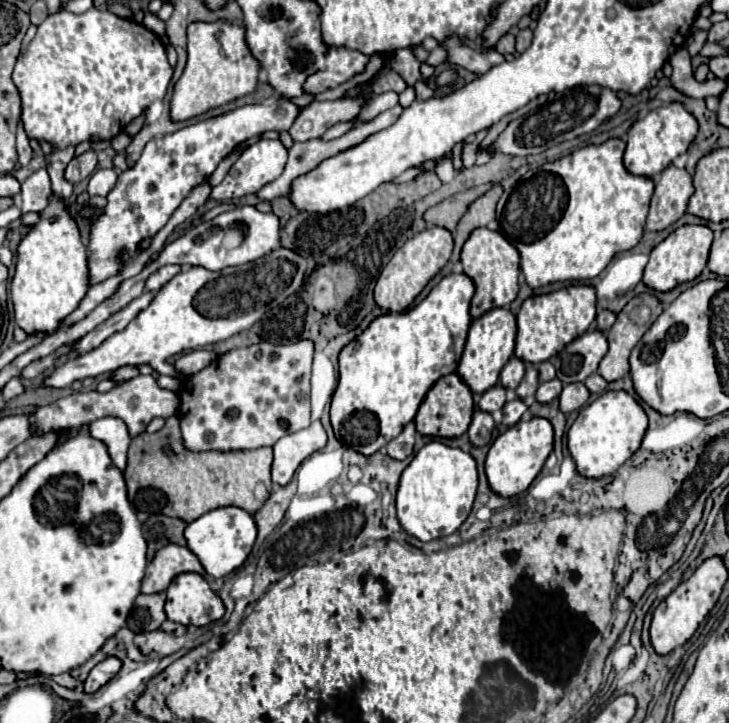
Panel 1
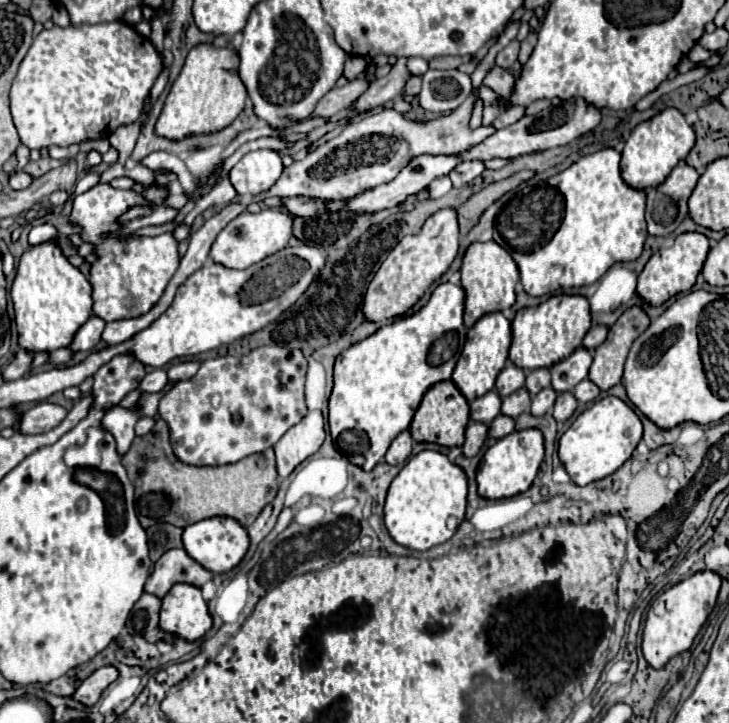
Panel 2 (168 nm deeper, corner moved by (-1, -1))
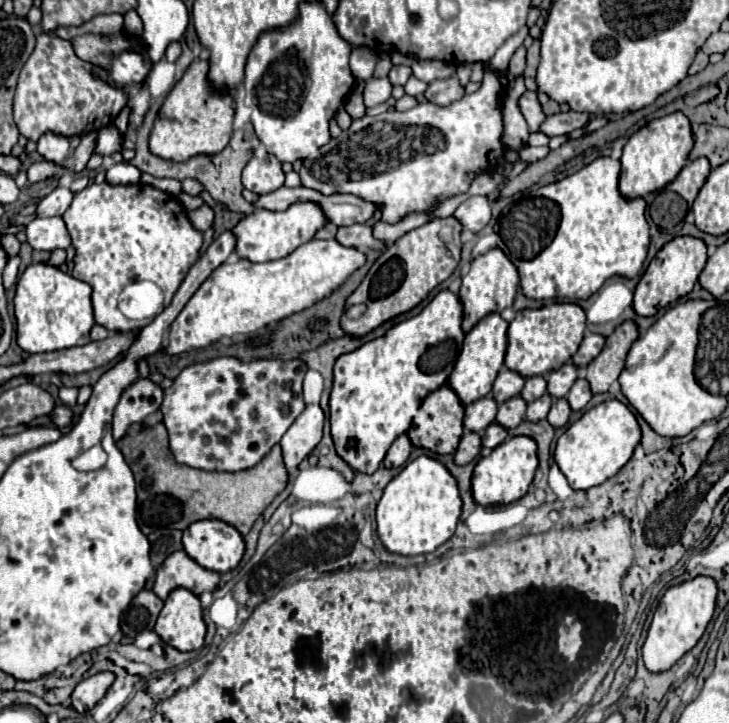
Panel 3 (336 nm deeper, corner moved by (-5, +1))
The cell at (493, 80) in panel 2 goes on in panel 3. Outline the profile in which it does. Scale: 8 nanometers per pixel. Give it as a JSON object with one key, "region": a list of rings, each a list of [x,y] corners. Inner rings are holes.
{"region":[[[526,91],[526,93],[522,95],[522,99],[520,99],[520,107],[522,107],[524,119],[528,121],[530,131],[538,131],[540,125],[542,125],[542,121],[546,119],[546,115],[544,115],[544,111],[542,111],[542,105],[540,105],[536,93]]]}

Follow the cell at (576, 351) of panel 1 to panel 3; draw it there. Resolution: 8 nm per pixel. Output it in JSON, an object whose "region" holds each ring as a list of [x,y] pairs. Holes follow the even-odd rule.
{"region":[[[568,361],[564,363],[560,369],[552,371],[548,375],[548,393],[554,397],[554,399],[560,399],[560,397],[566,397],[572,383],[576,381],[578,377],[578,369]]]}

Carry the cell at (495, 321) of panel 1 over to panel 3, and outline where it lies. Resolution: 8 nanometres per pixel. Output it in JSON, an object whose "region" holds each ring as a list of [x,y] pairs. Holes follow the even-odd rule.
{"region":[[[490,313],[478,325],[474,325],[472,331],[466,333],[462,351],[460,351],[458,361],[450,373],[450,379],[448,379],[448,387],[458,395],[462,405],[474,403],[490,393],[494,377],[498,375],[498,371],[504,363],[506,345],[508,345],[506,331],[508,331],[508,323],[500,317],[500,313]]]}

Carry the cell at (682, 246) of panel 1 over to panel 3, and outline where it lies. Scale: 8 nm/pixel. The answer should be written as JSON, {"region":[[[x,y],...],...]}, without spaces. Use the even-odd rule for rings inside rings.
{"region":[[[676,237],[670,243],[666,243],[656,257],[650,261],[648,269],[644,271],[642,279],[636,285],[634,291],[634,311],[642,317],[652,317],[656,315],[660,309],[668,307],[670,303],[676,303],[680,297],[686,297],[692,287],[698,281],[700,271],[706,265],[706,245],[700,239],[694,237]]]}

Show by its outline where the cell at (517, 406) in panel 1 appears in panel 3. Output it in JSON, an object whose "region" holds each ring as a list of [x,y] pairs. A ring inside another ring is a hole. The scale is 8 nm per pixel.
{"region":[[[492,423],[492,425],[484,431],[484,435],[482,435],[482,447],[484,447],[484,449],[494,449],[494,447],[498,447],[504,439],[506,439],[506,429],[500,427],[498,423]]]}

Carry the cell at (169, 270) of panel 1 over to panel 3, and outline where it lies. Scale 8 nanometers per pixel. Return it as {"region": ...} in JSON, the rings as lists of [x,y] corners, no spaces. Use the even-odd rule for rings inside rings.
{"region":[[[92,183],[90,187],[74,195],[72,205],[64,213],[64,223],[70,233],[72,247],[76,249],[72,275],[80,281],[86,281],[92,287],[94,319],[98,325],[106,327],[108,331],[132,331],[142,327],[142,321],[132,321],[118,311],[118,293],[126,285],[134,281],[156,283],[164,291],[164,307],[166,307],[170,305],[176,289],[184,281],[188,269],[200,257],[202,233],[194,229],[194,225],[190,223],[184,205],[178,199],[174,199],[174,195],[144,183],[120,185],[120,187],[110,187],[108,183],[100,185]]]}

